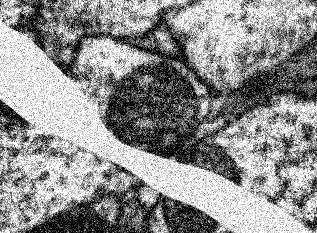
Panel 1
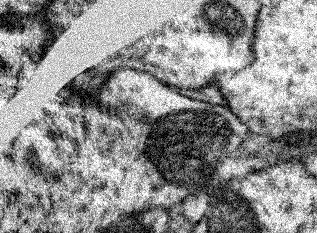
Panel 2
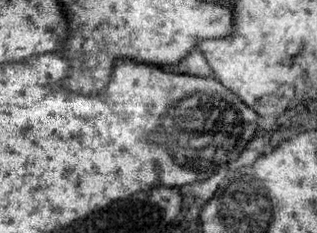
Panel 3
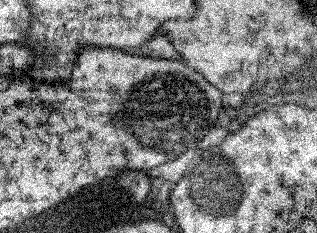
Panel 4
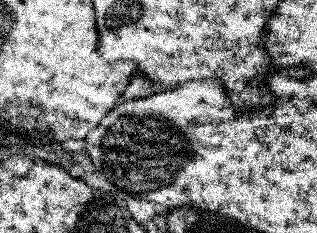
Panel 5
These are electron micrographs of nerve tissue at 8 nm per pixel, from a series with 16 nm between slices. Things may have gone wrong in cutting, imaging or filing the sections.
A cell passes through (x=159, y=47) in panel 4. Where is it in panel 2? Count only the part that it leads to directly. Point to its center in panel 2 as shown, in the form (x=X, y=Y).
(x=211, y=95)

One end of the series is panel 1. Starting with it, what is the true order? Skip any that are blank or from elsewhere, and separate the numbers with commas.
1, 2, 5, 4, 3

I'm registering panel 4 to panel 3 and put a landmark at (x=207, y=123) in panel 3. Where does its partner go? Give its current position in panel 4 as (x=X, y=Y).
(x=173, y=103)

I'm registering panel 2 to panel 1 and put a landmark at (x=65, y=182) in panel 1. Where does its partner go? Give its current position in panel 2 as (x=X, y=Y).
(x=119, y=193)

